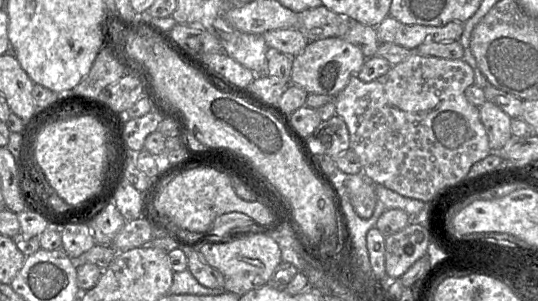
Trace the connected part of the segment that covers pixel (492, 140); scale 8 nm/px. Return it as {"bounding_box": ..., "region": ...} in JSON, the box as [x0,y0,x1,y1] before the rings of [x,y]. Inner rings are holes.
{"bounding_box":[479,101,512,152],"region":[[[488,101],[479,107],[479,113],[492,152],[500,151],[512,137],[512,119],[497,105]]]}

